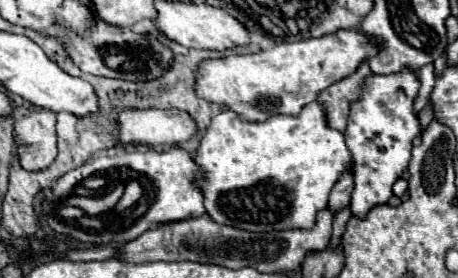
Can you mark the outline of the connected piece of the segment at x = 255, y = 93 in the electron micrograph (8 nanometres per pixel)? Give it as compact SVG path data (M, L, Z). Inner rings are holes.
M340 29L318 39L278 43L270 49L248 55L230 55L224 59L206 59L196 69L194 91L200 99L224 105L244 121L266 121L276 115L298 115L300 109L320 95L328 85L348 77L374 53L374 41L362 33Z

